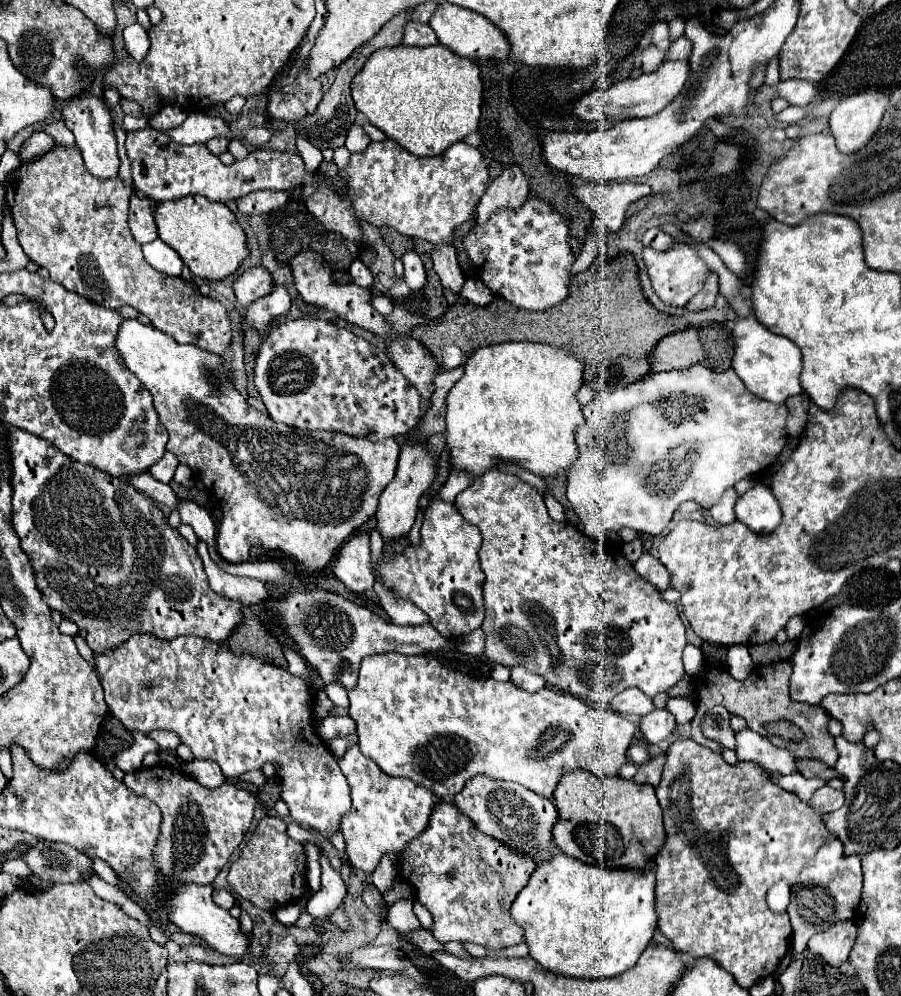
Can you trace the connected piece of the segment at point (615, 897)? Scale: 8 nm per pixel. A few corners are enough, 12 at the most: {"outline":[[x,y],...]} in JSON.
{"outline":[[557,852],[509,912],[559,976],[613,978],[657,928],[655,866]]}

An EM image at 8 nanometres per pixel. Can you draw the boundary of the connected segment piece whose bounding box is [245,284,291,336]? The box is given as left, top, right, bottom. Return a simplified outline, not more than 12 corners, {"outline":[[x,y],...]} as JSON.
{"outline":[[273,284],[247,308],[245,322],[265,336],[271,320],[287,314],[289,290]]}

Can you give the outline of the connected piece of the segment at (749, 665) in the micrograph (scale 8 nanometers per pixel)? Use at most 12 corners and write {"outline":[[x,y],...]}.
{"outline":[[731,646],[727,670],[735,680],[745,680],[753,660],[745,646]]}

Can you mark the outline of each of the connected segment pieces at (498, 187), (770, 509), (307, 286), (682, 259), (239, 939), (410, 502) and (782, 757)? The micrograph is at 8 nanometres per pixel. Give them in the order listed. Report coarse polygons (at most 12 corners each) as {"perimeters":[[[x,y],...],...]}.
{"perimeters":[[[517,166],[495,178],[477,204],[477,224],[521,208],[529,184]],[[763,484],[739,496],[735,516],[755,534],[781,524],[779,502]],[[317,252],[291,260],[305,302],[327,308],[377,336],[389,324],[369,292],[331,282]],[[693,246],[645,248],[655,294],[685,306],[705,284],[709,266]],[[175,886],[169,922],[223,956],[253,960],[249,936],[211,900],[211,886]],[[403,444],[383,490],[377,530],[385,544],[409,534],[435,478],[427,446]],[[749,728],[735,734],[737,756],[765,772],[793,774],[795,758]]]}

